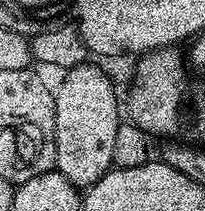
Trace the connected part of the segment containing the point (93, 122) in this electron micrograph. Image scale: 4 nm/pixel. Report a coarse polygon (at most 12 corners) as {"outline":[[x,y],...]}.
{"outline":[[97,66],[55,86],[56,173],[88,188],[113,166],[113,82]]}

